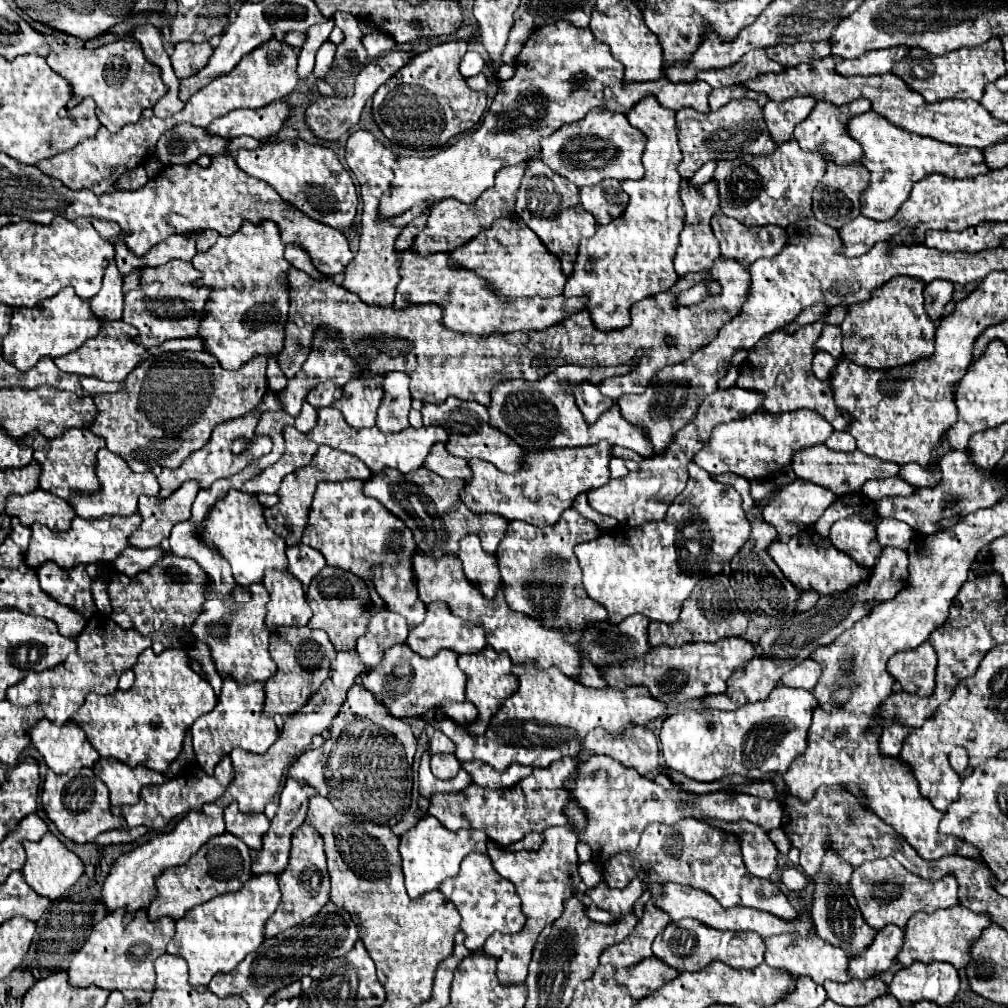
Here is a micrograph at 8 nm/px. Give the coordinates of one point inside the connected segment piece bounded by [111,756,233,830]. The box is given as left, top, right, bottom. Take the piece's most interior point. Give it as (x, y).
(158, 805)

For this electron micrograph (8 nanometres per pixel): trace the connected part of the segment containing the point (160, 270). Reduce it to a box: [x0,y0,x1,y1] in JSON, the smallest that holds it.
[123,260,209,348]

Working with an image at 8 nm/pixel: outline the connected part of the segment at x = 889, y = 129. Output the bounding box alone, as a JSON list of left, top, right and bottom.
[849,110,989,220]

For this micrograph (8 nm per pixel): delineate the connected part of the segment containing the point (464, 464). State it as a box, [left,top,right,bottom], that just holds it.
[425,444,471,480]

